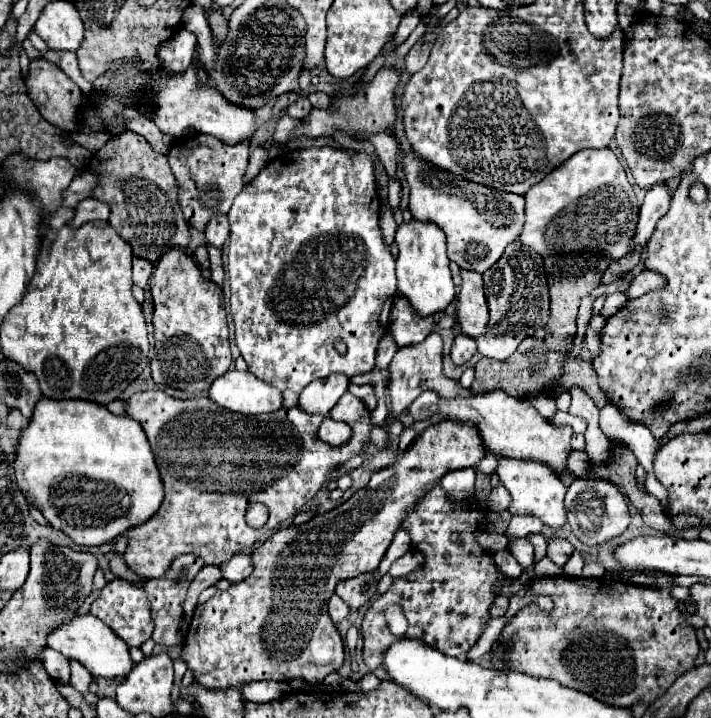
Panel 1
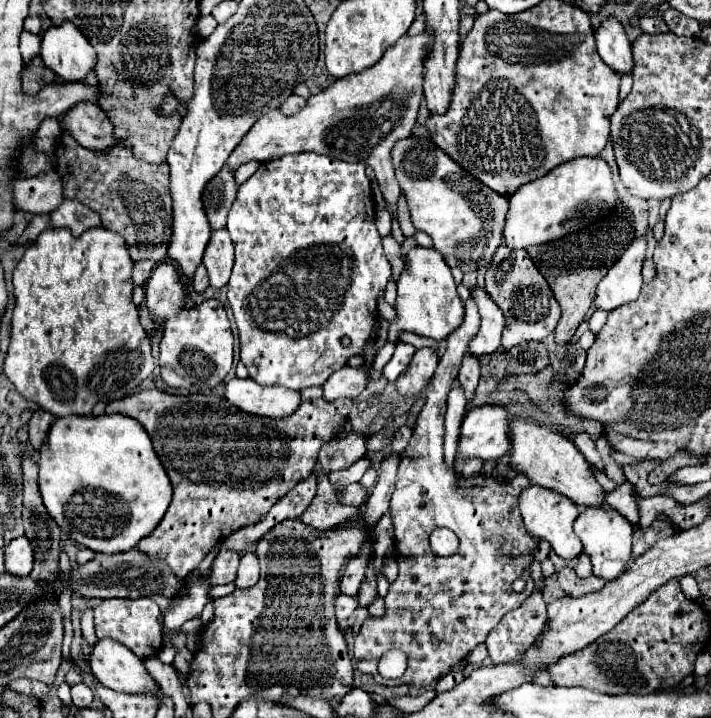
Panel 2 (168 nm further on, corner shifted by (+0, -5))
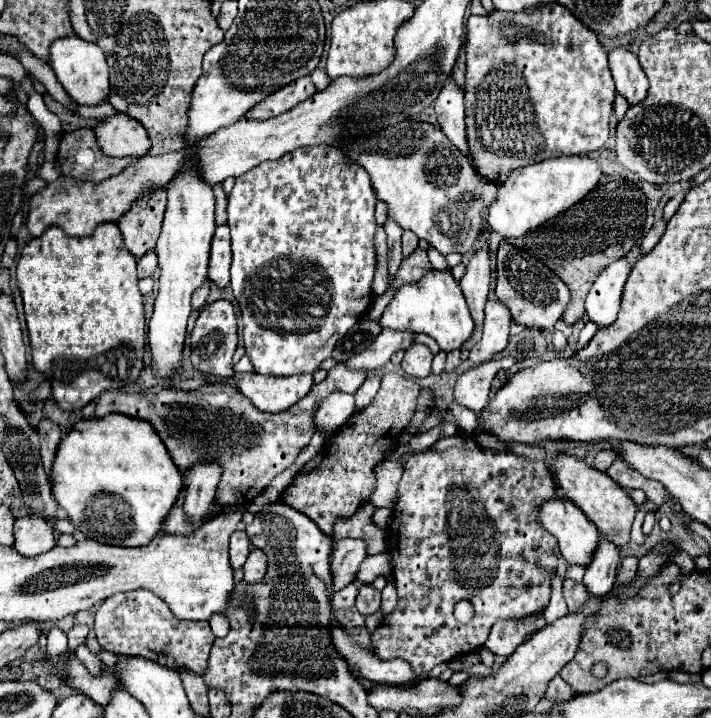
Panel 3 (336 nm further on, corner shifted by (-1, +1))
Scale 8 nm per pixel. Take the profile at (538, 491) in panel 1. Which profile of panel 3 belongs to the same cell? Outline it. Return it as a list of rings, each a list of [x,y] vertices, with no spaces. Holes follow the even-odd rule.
[[[559,498],[549,500],[539,508],[539,520],[559,540],[561,556],[569,564],[591,564],[601,534],[573,502]]]

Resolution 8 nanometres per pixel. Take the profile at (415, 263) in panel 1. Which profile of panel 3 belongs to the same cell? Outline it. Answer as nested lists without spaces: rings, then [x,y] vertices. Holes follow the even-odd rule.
[[[439,270],[427,272],[425,278],[417,284],[399,288],[391,298],[391,302],[387,304],[387,308],[383,310],[379,324],[381,328],[393,328],[393,330],[407,328],[417,334],[419,332],[429,334],[443,352],[461,350],[461,346],[471,338],[475,328],[457,280],[449,272],[439,272]]]

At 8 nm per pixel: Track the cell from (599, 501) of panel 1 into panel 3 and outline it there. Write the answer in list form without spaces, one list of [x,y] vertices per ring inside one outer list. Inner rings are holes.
[[[601,538],[599,548],[595,552],[595,558],[589,564],[585,578],[583,578],[583,584],[589,592],[589,596],[603,600],[611,592],[611,588],[615,584],[619,562],[621,562],[619,548]]]

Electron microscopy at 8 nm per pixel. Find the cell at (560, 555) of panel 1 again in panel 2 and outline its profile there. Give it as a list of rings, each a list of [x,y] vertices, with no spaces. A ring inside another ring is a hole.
[[[562,568],[558,572],[558,582],[562,586],[562,590],[568,594],[568,596],[582,596],[582,594],[592,594],[596,590],[602,590],[606,582],[602,582],[600,578],[584,578],[580,580],[574,572],[574,568]]]

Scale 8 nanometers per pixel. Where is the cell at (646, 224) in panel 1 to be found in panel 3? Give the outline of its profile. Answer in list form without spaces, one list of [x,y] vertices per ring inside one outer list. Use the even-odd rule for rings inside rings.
[[[629,258],[615,260],[595,282],[587,294],[587,316],[599,328],[613,324],[619,312],[621,292],[631,272]]]

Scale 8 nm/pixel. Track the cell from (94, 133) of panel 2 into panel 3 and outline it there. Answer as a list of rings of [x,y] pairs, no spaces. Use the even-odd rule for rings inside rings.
[[[125,114],[105,118],[95,128],[95,136],[97,136],[97,142],[105,156],[141,158],[149,152],[149,136],[147,136],[145,128],[137,120],[133,120]]]

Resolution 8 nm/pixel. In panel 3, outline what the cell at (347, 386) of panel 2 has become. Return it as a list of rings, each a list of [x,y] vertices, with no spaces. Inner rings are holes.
[[[381,330],[377,338],[371,342],[369,348],[365,348],[361,354],[353,356],[349,362],[345,362],[349,368],[355,370],[367,370],[373,372],[389,362],[389,356],[397,350],[407,350],[415,342],[415,332],[409,330]]]

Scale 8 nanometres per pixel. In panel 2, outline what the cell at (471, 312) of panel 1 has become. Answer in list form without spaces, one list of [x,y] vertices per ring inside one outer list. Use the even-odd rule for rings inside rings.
[[[480,286],[472,288],[472,298],[476,298],[476,306],[480,310],[480,330],[470,342],[470,354],[494,354],[500,348],[504,314]]]

